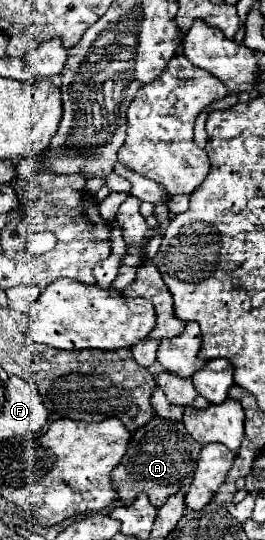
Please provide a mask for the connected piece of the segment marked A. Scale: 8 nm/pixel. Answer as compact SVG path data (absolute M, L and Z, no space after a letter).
M159 416L151 418L151 422L131 432L127 452L117 464L117 468L113 470L111 482L113 482L115 494L119 496L117 504L121 504L123 500L133 500L137 494L145 492L149 496L149 502L155 508L163 506L163 502L171 494L191 484L199 450L201 450L199 442L193 436L189 436L183 422L167 420Z

